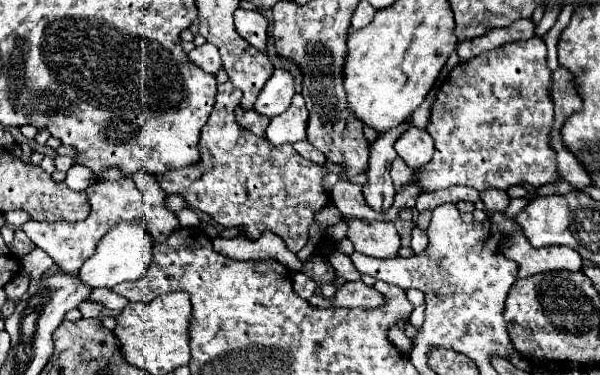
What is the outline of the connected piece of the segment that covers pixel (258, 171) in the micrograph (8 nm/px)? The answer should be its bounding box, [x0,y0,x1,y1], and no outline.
[158,82,332,252]

